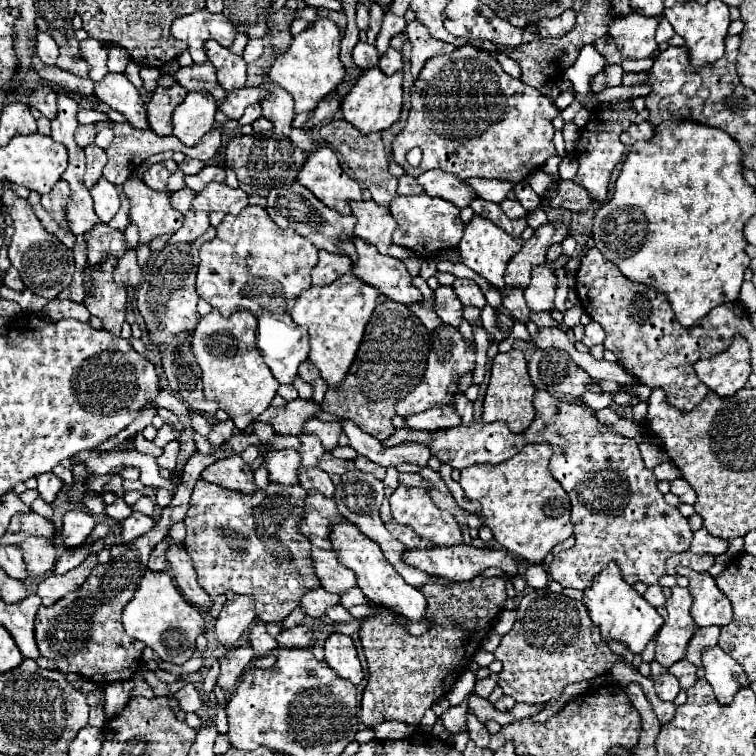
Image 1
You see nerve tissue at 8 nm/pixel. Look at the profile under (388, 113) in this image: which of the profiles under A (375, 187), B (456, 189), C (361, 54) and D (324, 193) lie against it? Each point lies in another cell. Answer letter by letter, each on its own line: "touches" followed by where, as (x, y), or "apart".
A: touches (357, 128)
B: apart
C: touches (368, 68)
D: apart

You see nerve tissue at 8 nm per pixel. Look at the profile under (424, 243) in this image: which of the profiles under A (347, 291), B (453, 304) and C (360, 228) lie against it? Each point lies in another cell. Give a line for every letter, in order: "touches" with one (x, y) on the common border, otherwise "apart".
A: apart
B: apart
C: touches (395, 222)

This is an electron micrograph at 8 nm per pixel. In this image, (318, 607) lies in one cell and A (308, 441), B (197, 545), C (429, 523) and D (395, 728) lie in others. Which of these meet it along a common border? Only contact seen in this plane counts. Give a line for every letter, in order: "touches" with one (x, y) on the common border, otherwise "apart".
A: apart
B: touches (307, 592)
C: apart
D: apart

